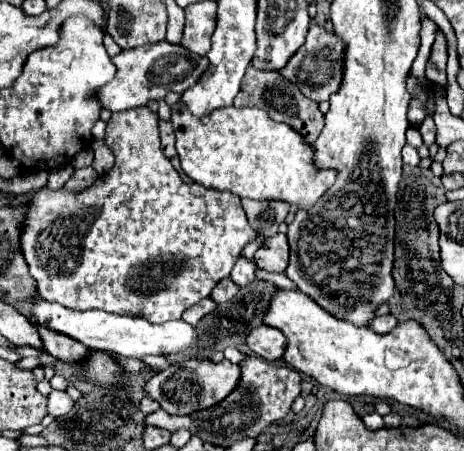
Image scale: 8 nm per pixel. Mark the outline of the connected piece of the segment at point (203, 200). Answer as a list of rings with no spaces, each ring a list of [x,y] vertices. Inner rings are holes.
[[[136,107],[136,109],[112,113],[112,119],[108,121],[108,127],[106,127],[106,145],[112,149],[112,153],[116,157],[114,167],[108,173],[100,175],[88,189],[84,189],[84,193],[74,195],[74,193],[64,193],[62,189],[52,191],[48,187],[44,187],[44,189],[36,191],[34,195],[30,195],[30,199],[28,199],[28,203],[30,203],[28,217],[24,217],[22,247],[24,247],[24,259],[28,261],[30,273],[38,281],[38,293],[40,293],[42,299],[60,303],[60,305],[64,305],[68,309],[74,309],[74,311],[102,309],[102,311],[108,311],[108,313],[142,317],[142,319],[152,321],[152,323],[164,323],[164,321],[170,321],[170,319],[180,319],[182,313],[188,307],[192,307],[192,305],[200,303],[202,299],[206,299],[212,293],[212,289],[216,287],[216,283],[230,275],[230,271],[232,271],[238,255],[242,253],[244,245],[258,235],[246,221],[240,197],[236,197],[232,193],[218,193],[216,189],[206,189],[200,183],[190,183],[188,185],[188,183],[182,181],[180,173],[172,167],[170,159],[166,159],[162,149],[160,149],[158,121],[160,121],[158,113],[152,111],[150,107]]]

